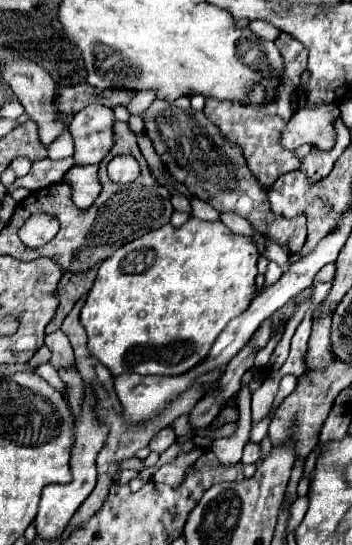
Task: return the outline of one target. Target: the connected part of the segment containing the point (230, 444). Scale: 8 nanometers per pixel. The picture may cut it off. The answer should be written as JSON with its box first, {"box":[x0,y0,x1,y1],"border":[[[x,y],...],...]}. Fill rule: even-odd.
{"box":[211,386,251,467],"border":[[[245,386],[239,393],[239,421],[237,421],[237,431],[231,437],[215,439],[211,451],[217,455],[219,463],[225,467],[233,467],[241,461],[243,447],[249,441],[249,431],[251,431],[251,391]]]}

